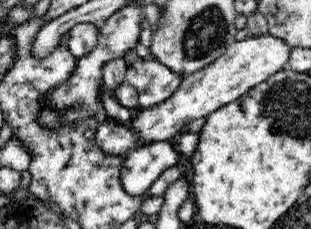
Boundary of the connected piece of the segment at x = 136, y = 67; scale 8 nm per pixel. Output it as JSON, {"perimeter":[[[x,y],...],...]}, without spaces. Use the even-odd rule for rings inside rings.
{"perimeter":[[[150,55],[137,58],[125,72],[125,82],[138,90],[138,109],[167,100],[179,88],[183,77]]]}

